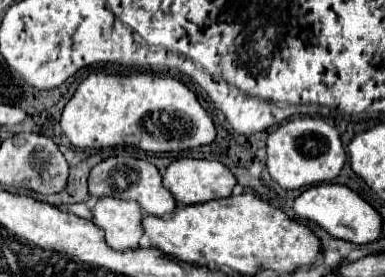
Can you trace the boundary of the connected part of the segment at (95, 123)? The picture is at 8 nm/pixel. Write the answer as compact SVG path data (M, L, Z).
M89 75L69 99L61 115L61 129L79 149L133 145L143 151L183 151L215 139L215 127L195 93L171 77L153 75Z

